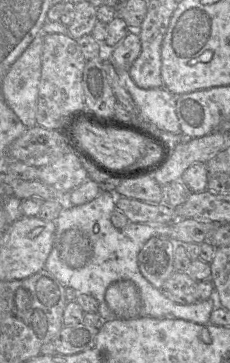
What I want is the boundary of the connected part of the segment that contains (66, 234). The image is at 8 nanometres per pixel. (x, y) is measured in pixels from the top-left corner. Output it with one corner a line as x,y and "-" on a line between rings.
101,191
89,203
64,208
55,221
53,246
44,268
65,287
72,287
79,293
94,297
99,302
98,313
106,321
116,318
105,301
107,288
117,281
130,280
138,287
142,299
138,317
178,318
202,325
210,323
214,309
211,299
188,305
175,303
154,287
139,269
138,254
143,245
154,236
169,237
170,224
129,221
124,228
117,229
111,222
111,215
116,209
116,198
116,193

